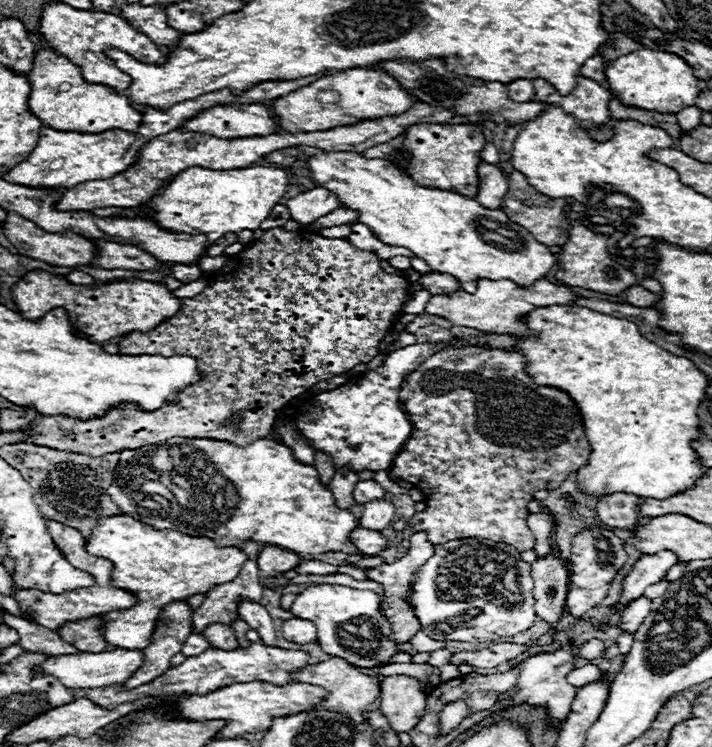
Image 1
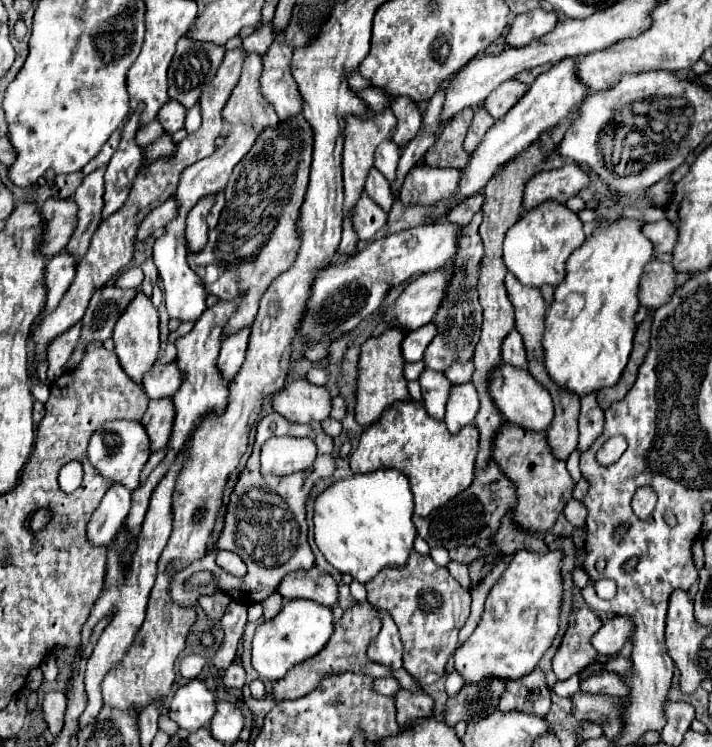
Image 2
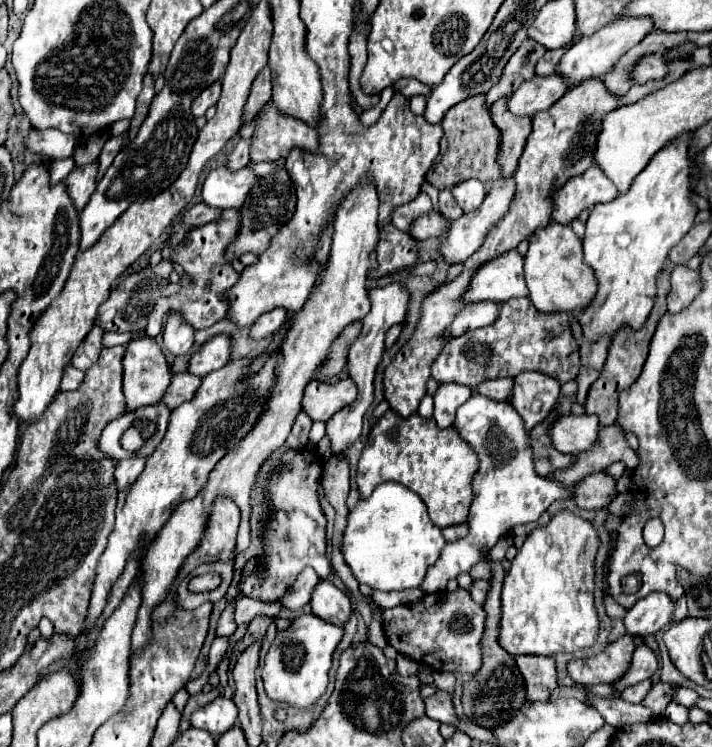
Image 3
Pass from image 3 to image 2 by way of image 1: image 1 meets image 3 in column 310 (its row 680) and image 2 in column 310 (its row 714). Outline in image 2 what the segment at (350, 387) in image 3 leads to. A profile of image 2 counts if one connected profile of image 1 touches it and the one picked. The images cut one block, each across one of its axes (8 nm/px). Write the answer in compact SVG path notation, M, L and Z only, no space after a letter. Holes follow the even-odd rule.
M304 378L286 384L282 390L278 390L272 396L274 412L280 412L286 420L292 420L292 422L320 422L320 420L328 418L330 416L330 402L332 402L332 398L324 386L314 386L314 384L306 382Z

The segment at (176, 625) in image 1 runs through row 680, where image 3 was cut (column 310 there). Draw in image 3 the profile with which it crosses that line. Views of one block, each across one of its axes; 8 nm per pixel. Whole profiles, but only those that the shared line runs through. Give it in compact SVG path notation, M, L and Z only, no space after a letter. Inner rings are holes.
M274 102L264 104L264 108L256 114L254 122L256 122L256 130L254 130L252 144L250 144L250 158L254 162L262 162L262 160L276 162L280 158L286 158L292 148L302 148L302 150L316 150L318 148L318 132L310 124L306 124L302 118L282 114L274 106Z

